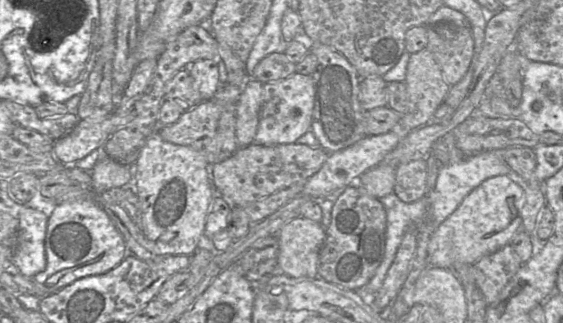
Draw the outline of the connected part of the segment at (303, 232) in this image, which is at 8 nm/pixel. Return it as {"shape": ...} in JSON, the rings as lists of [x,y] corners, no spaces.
{"shape":[[[298,216],[278,232],[279,270],[293,278],[318,277],[320,249],[326,239],[321,223]]]}

